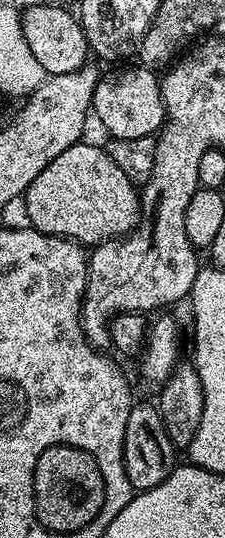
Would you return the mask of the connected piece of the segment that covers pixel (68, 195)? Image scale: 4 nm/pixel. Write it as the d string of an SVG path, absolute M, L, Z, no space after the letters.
M80 141L74 143L69 149L65 149L65 153L61 153L57 157L53 157L53 161L49 161L49 165L45 165L45 169L41 169L41 173L37 173L37 177L33 177L33 181L27 187L27 194L22 196L21 204L27 210L26 222L35 230L45 233L46 235L56 235L62 239L73 239L80 245L94 245L104 243L106 239L113 239L131 234L141 222L141 195L137 190L136 184L131 182L129 177L121 171L120 166L115 161L111 160L107 155L106 150L102 146L94 147L88 141Z

